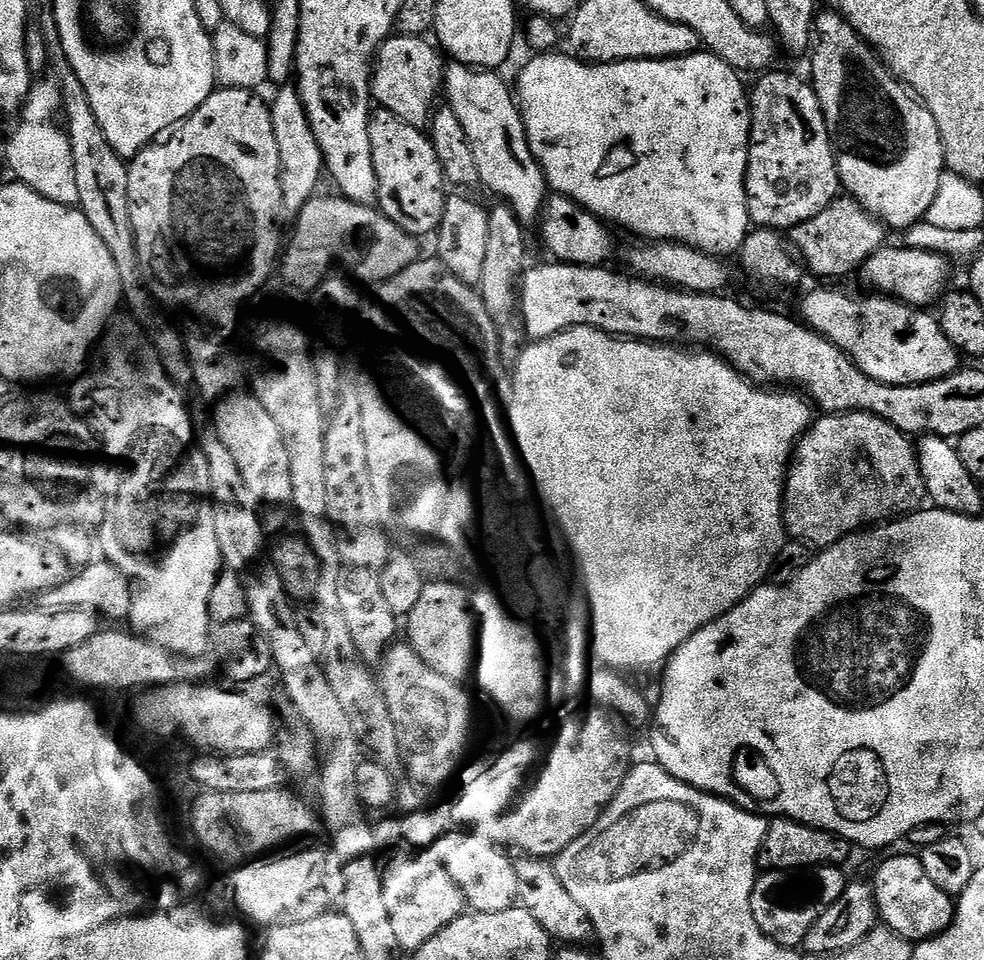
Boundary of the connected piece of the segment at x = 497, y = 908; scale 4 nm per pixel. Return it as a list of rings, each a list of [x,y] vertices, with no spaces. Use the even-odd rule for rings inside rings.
[[[455,830],[439,837],[434,845],[435,855],[443,864],[446,874],[454,880],[464,895],[464,903],[473,913],[498,914],[517,907],[518,887],[515,866],[495,844],[467,830]],[[437,852],[437,853],[436,853]],[[504,855],[504,856],[503,856]]]

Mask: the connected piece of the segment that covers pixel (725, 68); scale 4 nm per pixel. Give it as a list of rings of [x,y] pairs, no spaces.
[[[560,50],[550,52],[541,52],[533,55],[532,61],[520,72],[520,85],[515,85],[514,92],[518,97],[520,105],[520,117],[524,119],[524,129],[528,135],[528,145],[534,154],[534,158],[540,163],[540,169],[544,171],[544,178],[548,182],[548,187],[553,193],[561,196],[568,196],[575,204],[580,204],[588,212],[593,212],[601,220],[609,225],[617,224],[620,228],[626,228],[636,236],[645,236],[643,239],[648,242],[675,242],[677,244],[689,244],[691,248],[697,248],[700,252],[706,252],[709,256],[719,256],[721,258],[735,257],[740,251],[742,242],[746,239],[750,231],[752,219],[748,213],[748,191],[744,183],[748,173],[748,147],[750,146],[750,134],[752,133],[752,105],[750,103],[750,92],[742,81],[741,73],[732,68],[724,60],[719,60],[717,56],[712,55],[711,51],[701,50],[691,52],[689,56],[675,56],[672,60],[619,60],[617,64],[593,64],[585,62],[575,55],[567,54],[563,56]]]

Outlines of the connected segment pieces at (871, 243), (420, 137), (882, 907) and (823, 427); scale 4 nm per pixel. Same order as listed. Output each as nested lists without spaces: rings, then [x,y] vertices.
[[[841,194],[830,202],[830,206],[826,206],[826,210],[822,210],[822,214],[814,214],[814,218],[791,228],[786,239],[806,265],[807,271],[809,268],[814,275],[821,276],[824,279],[821,281],[836,282],[839,276],[848,276],[854,271],[857,273],[879,248],[885,247],[884,232],[886,226],[875,213],[868,212],[853,196]]]
[[[383,110],[373,111],[369,118],[370,149],[377,174],[378,204],[385,216],[407,232],[435,233],[444,217],[446,177],[434,154],[432,141],[421,129],[410,126]]]
[[[919,855],[892,856],[884,860],[870,877],[873,892],[877,897],[877,911],[883,927],[909,942],[932,940],[943,934],[956,917],[953,897],[946,895],[922,870]]]
[[[869,412],[821,415],[797,440],[796,450],[792,453],[786,481],[784,526],[787,535],[792,540],[803,540],[813,549],[823,550],[855,532],[917,511],[925,503],[926,493],[917,445],[908,440],[911,439],[902,430]]]

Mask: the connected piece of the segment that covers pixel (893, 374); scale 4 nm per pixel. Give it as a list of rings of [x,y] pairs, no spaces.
[[[820,286],[804,296],[800,304],[799,319],[820,336],[824,336],[834,346],[838,346],[856,363],[870,378],[883,384],[894,386],[910,386],[911,384],[929,384],[952,376],[961,367],[961,353],[946,338],[939,319],[931,316],[931,311],[923,308],[913,308],[911,304],[902,304],[899,300],[880,294],[868,296],[851,296],[848,292],[836,288],[840,286]]]

